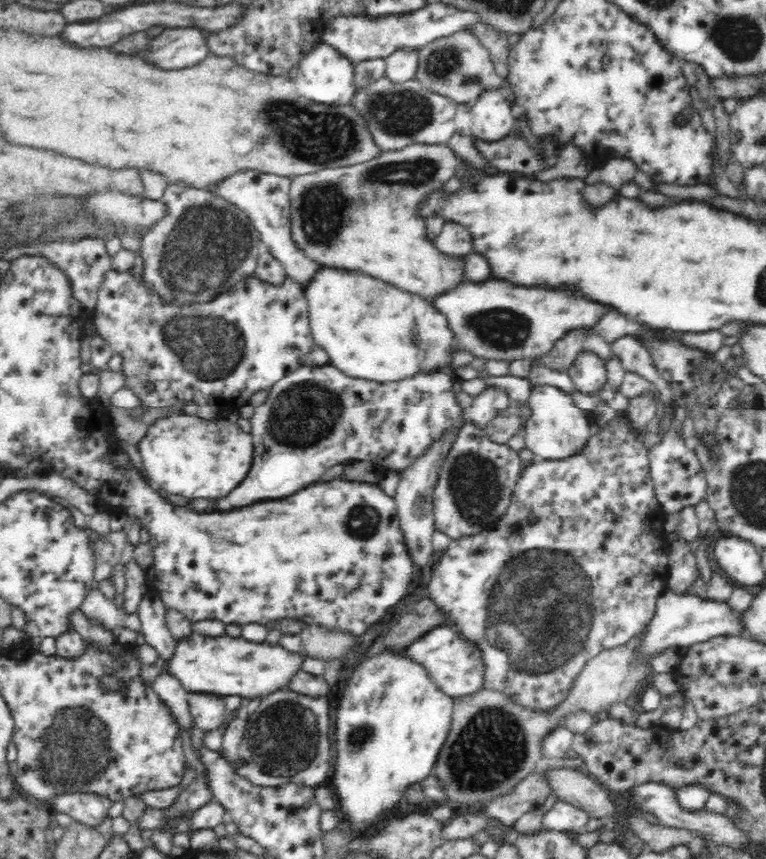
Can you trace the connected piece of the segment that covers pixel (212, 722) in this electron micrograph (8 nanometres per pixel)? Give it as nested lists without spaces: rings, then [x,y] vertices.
[[[194,695],[189,698],[194,723],[204,734],[218,730],[226,720],[223,698],[216,695]]]

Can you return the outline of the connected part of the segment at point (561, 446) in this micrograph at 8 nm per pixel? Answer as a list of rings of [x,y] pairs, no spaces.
[[[548,386],[548,398],[529,398],[529,414],[523,427],[525,446],[537,458],[558,459],[572,456],[582,450],[582,446],[593,435],[594,417],[576,406],[571,394]]]

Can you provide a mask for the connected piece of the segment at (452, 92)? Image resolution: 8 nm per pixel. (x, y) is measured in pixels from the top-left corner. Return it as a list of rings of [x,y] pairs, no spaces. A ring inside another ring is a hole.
[[[460,31],[444,38],[437,38],[421,47],[415,79],[456,105],[470,105],[476,102],[484,88],[490,88],[491,85],[500,87],[503,82],[497,75],[489,49],[472,31]]]

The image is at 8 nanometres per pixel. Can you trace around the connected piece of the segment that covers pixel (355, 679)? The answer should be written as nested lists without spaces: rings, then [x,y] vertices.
[[[385,648],[383,652],[378,652],[370,658],[366,658],[360,666],[356,667],[352,677],[349,678],[348,684],[341,695],[336,700],[334,716],[336,716],[336,748],[338,748],[338,756],[336,756],[336,778],[334,778],[334,786],[336,786],[336,792],[340,796],[340,802],[344,804],[340,810],[342,815],[349,822],[353,823],[355,828],[364,828],[367,823],[376,821],[378,816],[386,812],[386,810],[394,808],[394,804],[403,798],[402,792],[408,784],[420,782],[422,778],[426,778],[430,772],[432,772],[432,766],[436,762],[436,756],[438,756],[438,750],[442,748],[446,736],[448,736],[448,730],[450,730],[450,722],[453,720],[454,703],[457,698],[450,696],[449,693],[444,692],[434,682],[433,677],[429,675],[424,664],[420,661],[414,660],[410,657],[406,649],[400,648]]]

